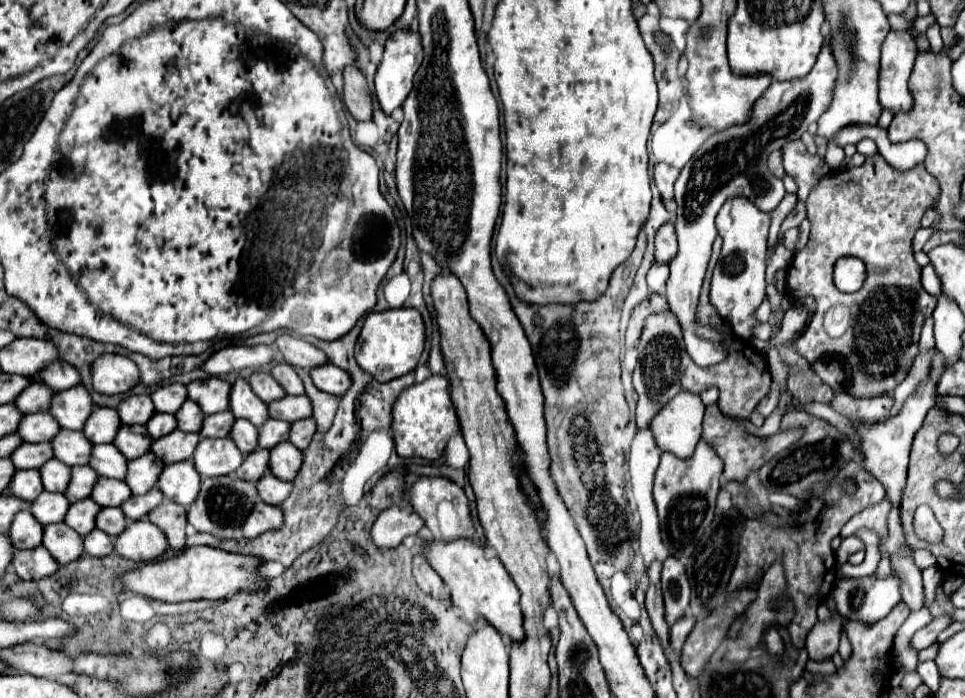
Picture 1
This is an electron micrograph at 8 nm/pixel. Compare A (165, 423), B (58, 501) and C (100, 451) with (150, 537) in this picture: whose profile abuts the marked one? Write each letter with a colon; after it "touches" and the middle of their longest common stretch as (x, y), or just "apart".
A: apart
B: apart
C: apart

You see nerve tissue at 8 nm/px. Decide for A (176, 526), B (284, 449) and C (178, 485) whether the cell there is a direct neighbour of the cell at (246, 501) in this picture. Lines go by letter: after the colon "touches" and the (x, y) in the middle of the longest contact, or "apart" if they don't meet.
A: touches (186, 517)
B: apart
C: touches (197, 493)

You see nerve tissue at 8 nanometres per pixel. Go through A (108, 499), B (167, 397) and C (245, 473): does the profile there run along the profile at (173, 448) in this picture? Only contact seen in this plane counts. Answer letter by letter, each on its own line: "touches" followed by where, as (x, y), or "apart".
A: apart
B: apart
C: apart

